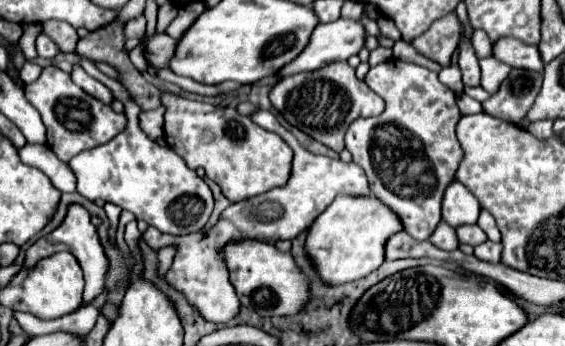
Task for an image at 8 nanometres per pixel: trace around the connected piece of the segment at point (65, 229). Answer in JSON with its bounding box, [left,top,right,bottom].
[25,204,109,306]

